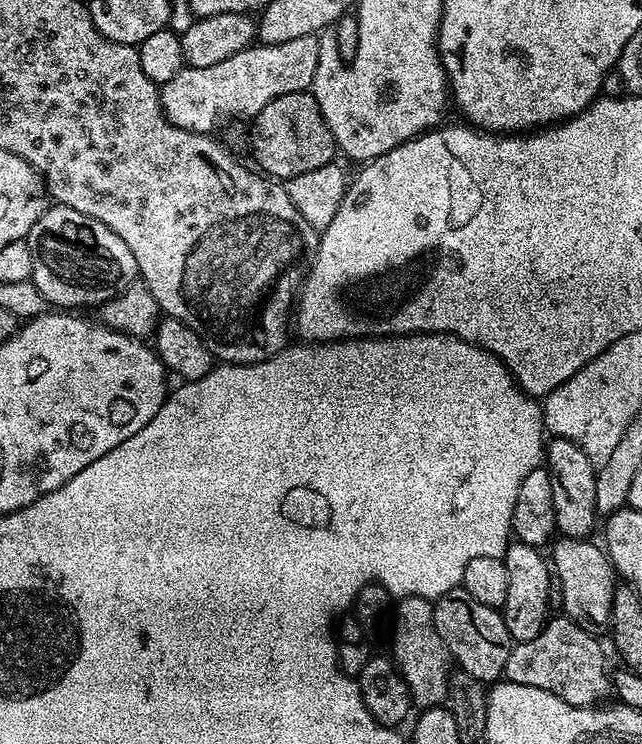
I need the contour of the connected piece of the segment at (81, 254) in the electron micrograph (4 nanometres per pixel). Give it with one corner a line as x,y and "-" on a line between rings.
65,204
45,207
38,222
30,226
26,239
30,254
34,254
31,282
42,298
57,309
84,310
80,308
99,306
137,283
134,254
130,254
126,242
106,222
70,210

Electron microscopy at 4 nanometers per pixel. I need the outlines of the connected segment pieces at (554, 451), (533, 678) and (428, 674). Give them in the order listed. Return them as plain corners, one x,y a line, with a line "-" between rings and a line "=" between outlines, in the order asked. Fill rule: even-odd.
555,437
546,444
546,467
552,473
552,489
554,490
554,518
556,530
561,537
569,536
575,540
589,539
596,528
598,513
594,502
594,482
596,469
590,458
576,445
566,438
=
556,614
549,619
544,628
538,634
538,638
521,640
513,643
510,654
506,658
504,676
510,682
521,684
522,686
538,686
538,690
546,690
562,702
570,702
579,708
591,708
607,701
610,696
610,667
604,661
604,652
600,649
600,644
593,633
582,630
569,616
=
401,596
395,601
394,615
390,620
392,628
392,652
391,659
400,669
402,678
412,695
413,705
417,709
435,708
443,705
448,699
448,682
450,675
450,657
442,638
438,638
438,630
434,630
434,614
432,613
433,601
421,596

